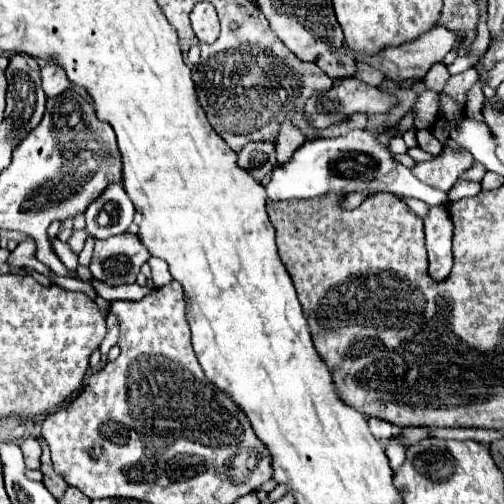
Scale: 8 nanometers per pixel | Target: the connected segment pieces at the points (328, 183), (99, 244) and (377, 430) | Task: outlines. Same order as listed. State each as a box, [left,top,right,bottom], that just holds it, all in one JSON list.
[[266,129,448,205],[90,233,150,287],[368,417,394,439]]

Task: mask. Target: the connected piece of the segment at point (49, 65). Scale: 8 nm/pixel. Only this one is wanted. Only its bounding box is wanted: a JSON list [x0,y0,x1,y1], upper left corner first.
[42,59,70,97]

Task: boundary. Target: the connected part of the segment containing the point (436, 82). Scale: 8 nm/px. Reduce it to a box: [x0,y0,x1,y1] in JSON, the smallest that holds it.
[422,63,450,93]

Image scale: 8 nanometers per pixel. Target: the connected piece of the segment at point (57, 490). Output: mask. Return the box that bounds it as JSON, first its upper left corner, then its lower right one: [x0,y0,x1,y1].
[40,439,68,499]

